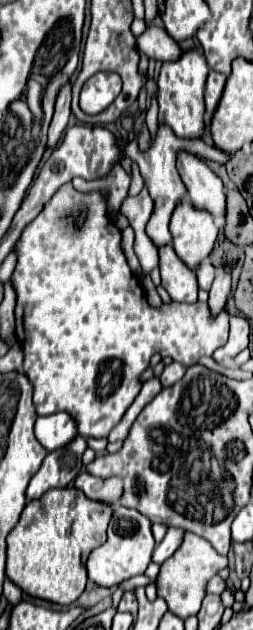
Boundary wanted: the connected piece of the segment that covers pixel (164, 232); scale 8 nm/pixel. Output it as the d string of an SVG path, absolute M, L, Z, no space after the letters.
M159 125L157 139L155 139L153 147L149 147L147 151L141 151L139 149L136 139L126 144L125 151L127 155L129 155L129 159L139 165L139 171L141 171L141 175L143 175L145 187L149 189L149 195L151 195L151 199L153 199L153 203L155 203L155 209L153 209L151 219L149 219L149 223L147 223L147 235L153 239L153 243L155 243L157 247L159 247L159 245L165 245L165 243L171 243L169 219L171 219L175 207L179 205L179 201L183 201L183 199L187 197L185 187L183 187L183 181L181 181L181 177L179 177L179 171L177 171L177 167L175 167L179 151L205 153L207 159L217 161L217 163L225 163L225 161L227 161L227 155L221 153L219 149L215 149L215 147L205 145L203 141L183 141L183 139L175 137L175 135L171 133L171 129L167 129L165 125Z

